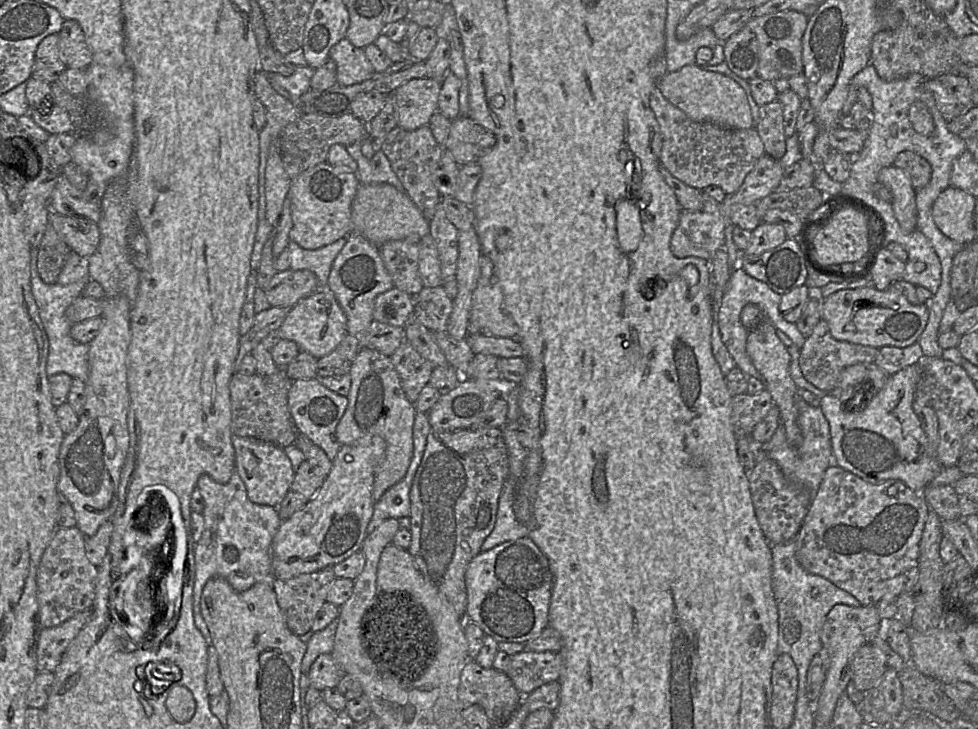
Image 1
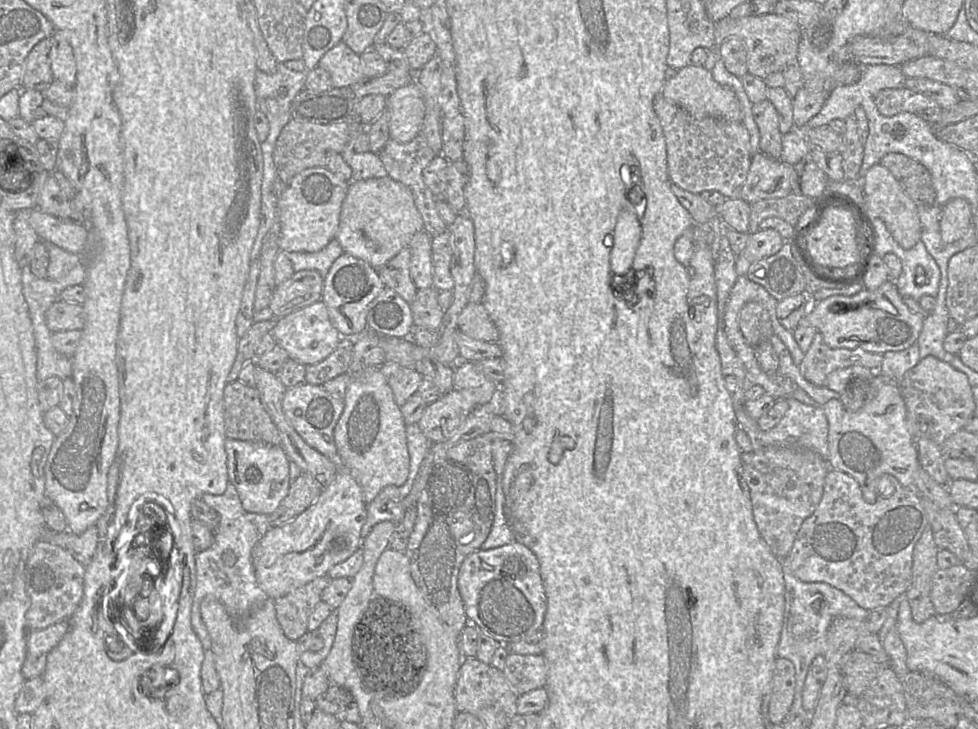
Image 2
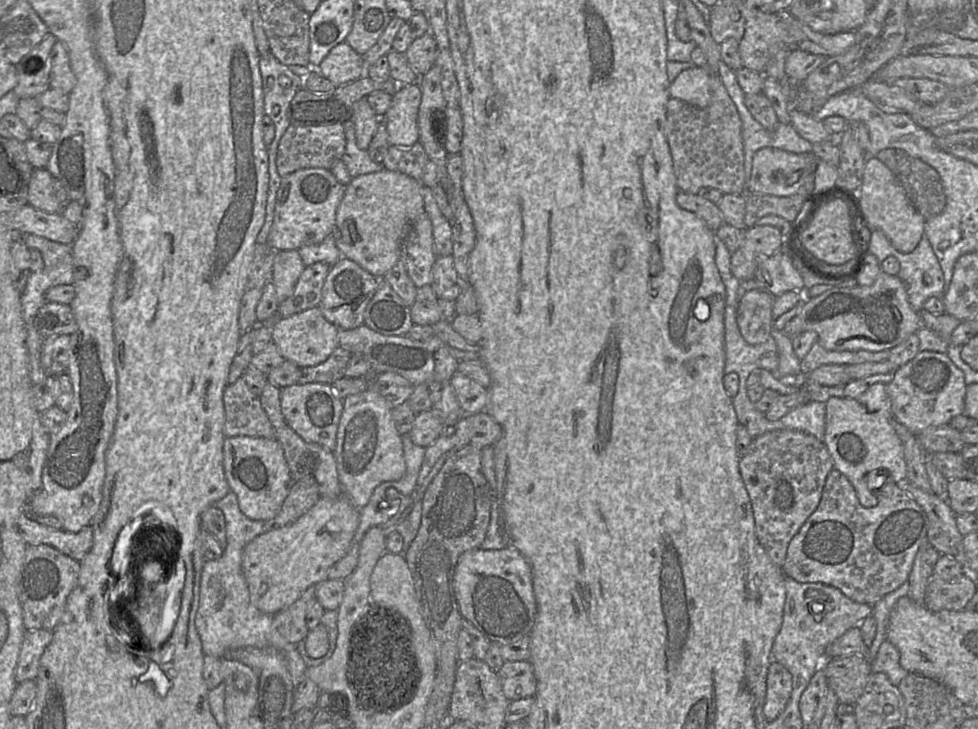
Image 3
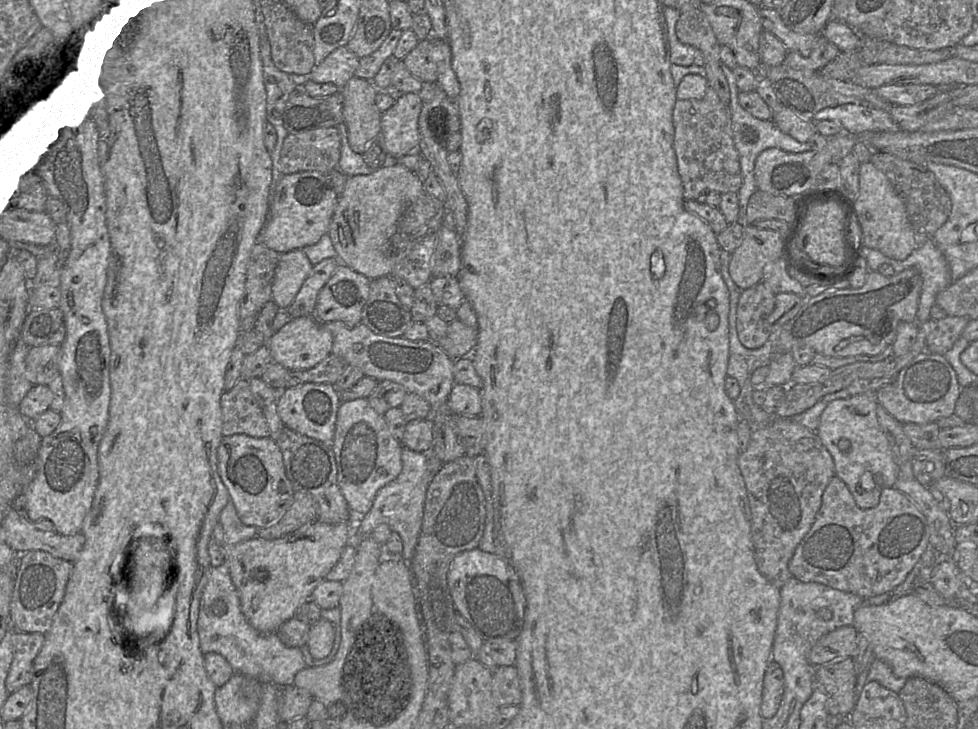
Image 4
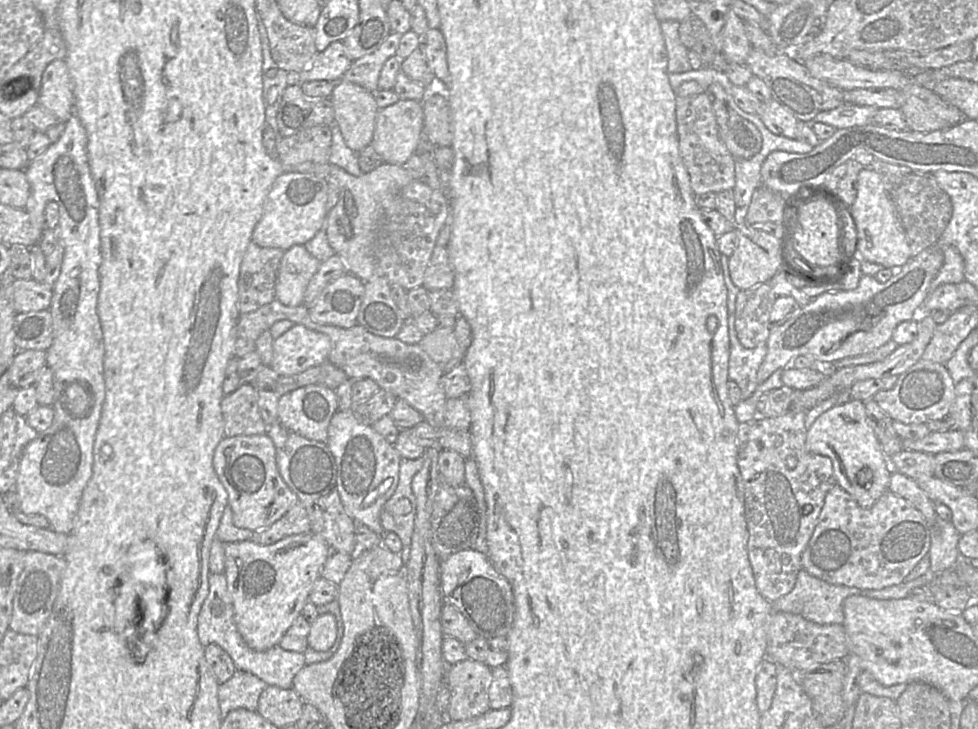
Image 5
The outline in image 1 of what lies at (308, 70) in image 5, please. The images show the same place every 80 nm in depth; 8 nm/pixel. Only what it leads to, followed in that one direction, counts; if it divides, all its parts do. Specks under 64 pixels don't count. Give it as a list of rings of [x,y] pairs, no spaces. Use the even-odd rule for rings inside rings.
[[[347,38],[331,47],[329,58],[336,64],[336,81],[340,86],[359,84],[376,73],[364,48],[355,47]]]

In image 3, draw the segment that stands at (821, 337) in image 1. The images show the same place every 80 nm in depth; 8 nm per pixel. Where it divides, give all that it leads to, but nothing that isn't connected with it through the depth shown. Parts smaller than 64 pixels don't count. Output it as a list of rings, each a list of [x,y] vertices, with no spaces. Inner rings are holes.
[[[817,340],[808,354],[801,360],[800,369],[804,375],[822,365],[837,364],[851,365],[865,362],[882,362],[889,358],[890,351],[870,352],[860,351],[831,351],[825,349]]]

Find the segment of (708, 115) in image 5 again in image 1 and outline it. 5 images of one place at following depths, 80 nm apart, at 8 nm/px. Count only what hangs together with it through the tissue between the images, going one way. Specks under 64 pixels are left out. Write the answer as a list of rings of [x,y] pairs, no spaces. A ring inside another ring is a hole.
[[[657,85],[650,93],[649,103],[662,135],[660,164],[688,186],[701,190],[717,186],[727,195],[735,193],[758,159],[765,154],[755,127],[730,129],[696,122],[670,103]]]

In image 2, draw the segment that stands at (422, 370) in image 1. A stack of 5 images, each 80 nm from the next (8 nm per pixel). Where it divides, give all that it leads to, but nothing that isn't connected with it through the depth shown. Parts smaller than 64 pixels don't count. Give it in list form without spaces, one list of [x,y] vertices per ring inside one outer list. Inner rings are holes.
[[[386,361],[380,371],[392,390],[395,403],[401,407],[417,392],[424,379],[423,375],[413,368],[403,367],[395,362]]]

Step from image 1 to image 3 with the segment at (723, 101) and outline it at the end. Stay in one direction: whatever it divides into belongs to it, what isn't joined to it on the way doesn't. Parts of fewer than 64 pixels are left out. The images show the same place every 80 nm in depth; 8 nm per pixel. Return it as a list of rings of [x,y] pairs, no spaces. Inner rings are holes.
[[[705,66],[683,70],[670,83],[670,97],[697,108],[706,108],[711,101],[709,79],[710,73]]]

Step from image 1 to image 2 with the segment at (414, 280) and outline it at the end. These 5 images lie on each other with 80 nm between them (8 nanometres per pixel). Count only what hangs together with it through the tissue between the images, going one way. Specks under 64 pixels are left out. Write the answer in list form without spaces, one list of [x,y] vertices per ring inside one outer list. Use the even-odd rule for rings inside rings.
[[[404,247],[377,270],[384,285],[398,293],[409,304],[415,299],[418,290],[410,277],[410,259],[410,248]]]

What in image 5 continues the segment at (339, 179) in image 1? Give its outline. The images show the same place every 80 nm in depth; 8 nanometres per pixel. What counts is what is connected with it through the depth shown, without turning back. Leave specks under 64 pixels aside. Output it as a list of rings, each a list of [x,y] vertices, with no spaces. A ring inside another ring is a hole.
[[[284,172],[271,186],[263,214],[253,229],[251,241],[266,248],[288,250],[294,245],[304,245],[325,227],[328,183],[325,179],[309,173]]]

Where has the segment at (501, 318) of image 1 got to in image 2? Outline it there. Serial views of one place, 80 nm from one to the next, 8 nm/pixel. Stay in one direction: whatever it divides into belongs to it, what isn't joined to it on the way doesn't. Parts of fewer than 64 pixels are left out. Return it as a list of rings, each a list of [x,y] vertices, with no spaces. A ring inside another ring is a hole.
[[[468,302],[458,316],[458,329],[470,338],[497,342],[499,332],[482,303]]]

